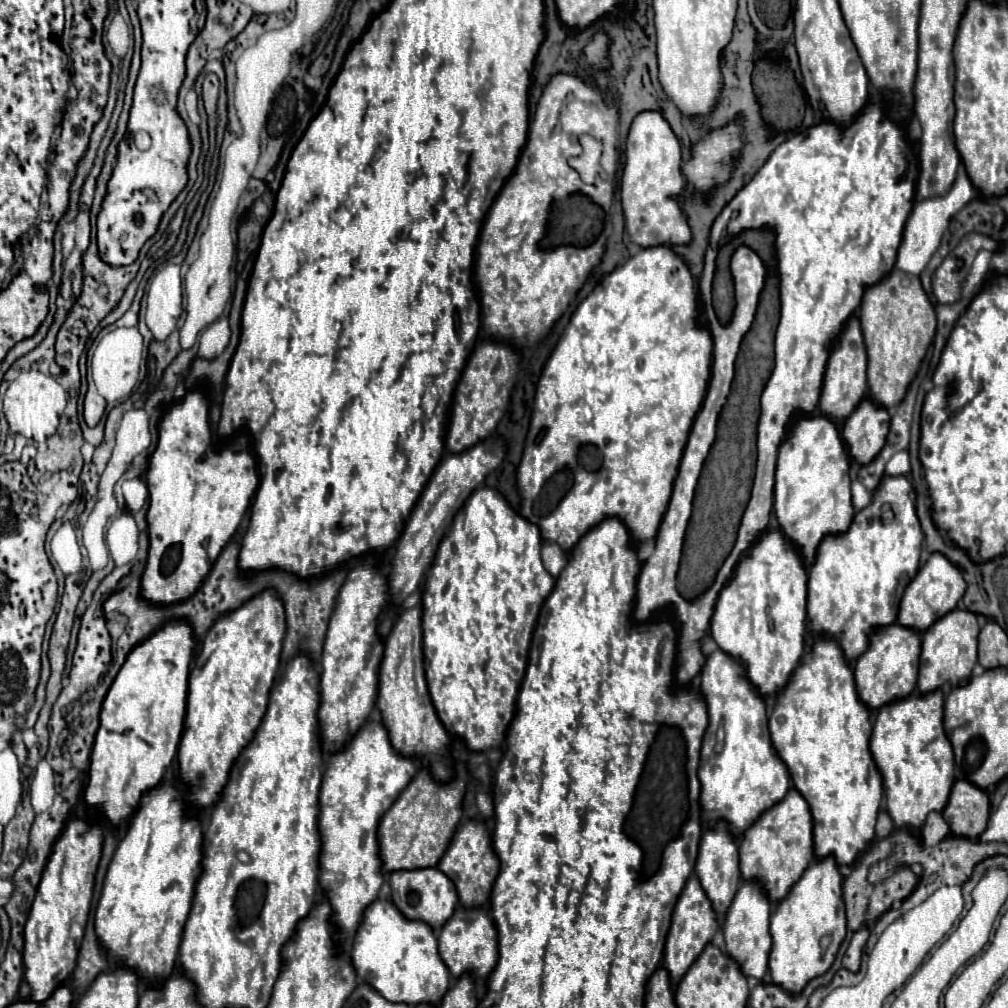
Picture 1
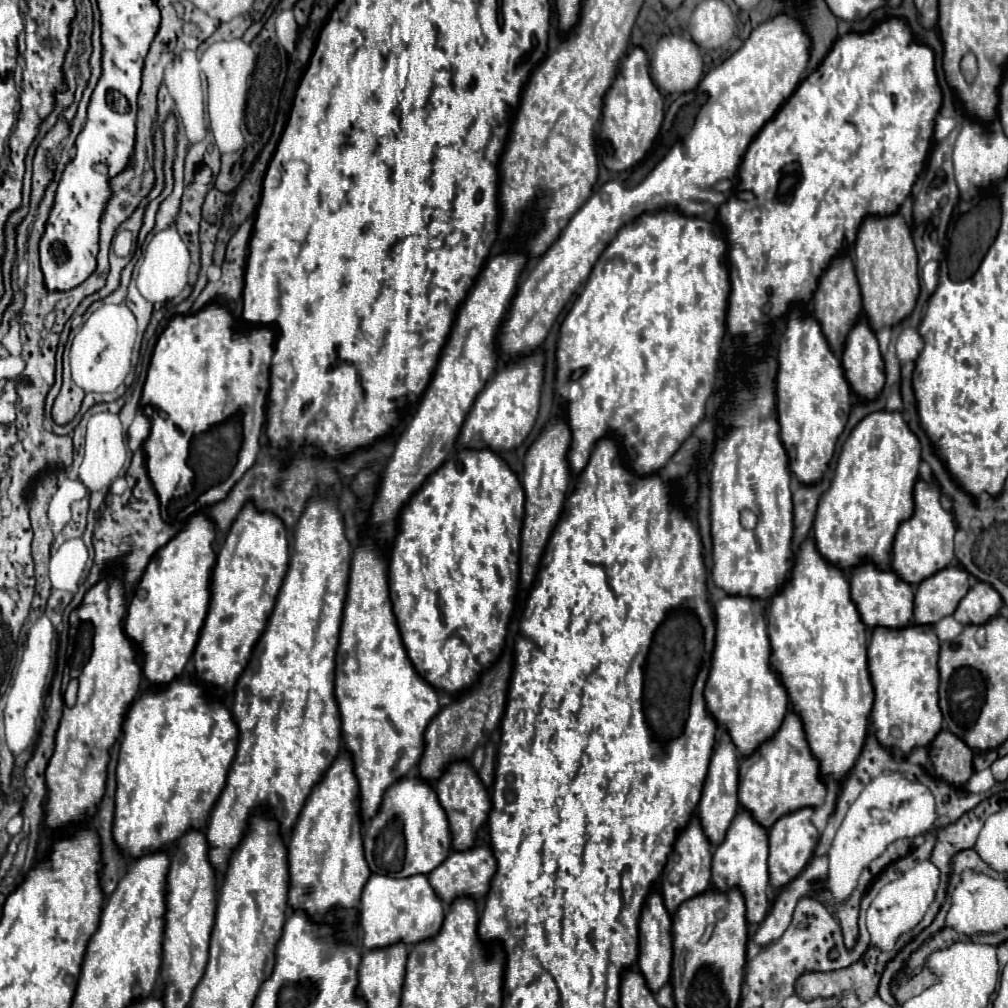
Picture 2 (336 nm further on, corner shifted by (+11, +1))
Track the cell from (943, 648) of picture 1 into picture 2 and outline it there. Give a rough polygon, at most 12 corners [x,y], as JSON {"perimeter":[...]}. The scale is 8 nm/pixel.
{"perimeter":[[947,567],[921,581],[913,623],[935,625],[969,593],[969,573]]}

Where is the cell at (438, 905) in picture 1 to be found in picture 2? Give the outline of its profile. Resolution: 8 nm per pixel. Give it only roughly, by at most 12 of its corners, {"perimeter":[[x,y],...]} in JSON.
{"perimeter":[[391,785],[365,825],[371,873],[429,875],[451,851],[433,787]]}

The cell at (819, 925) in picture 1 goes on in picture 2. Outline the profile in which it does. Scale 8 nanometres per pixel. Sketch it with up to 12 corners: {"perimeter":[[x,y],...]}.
{"perimeter":[[813,809],[781,817],[769,831],[773,893],[805,869],[819,831]]}

